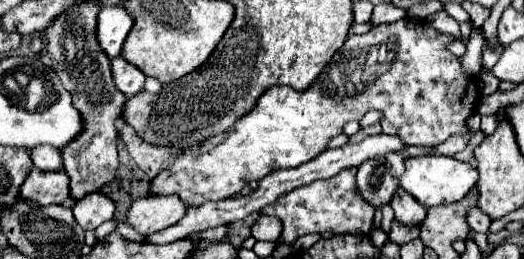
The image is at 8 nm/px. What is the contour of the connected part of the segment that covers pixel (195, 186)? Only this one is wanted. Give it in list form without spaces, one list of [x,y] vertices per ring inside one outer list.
[[[411,17],[377,25],[365,35],[349,35],[309,89],[295,91],[283,85],[267,89],[259,97],[255,109],[237,121],[237,127],[207,139],[197,151],[180,155],[173,165],[151,181],[149,192],[152,195],[179,195],[188,208],[200,206],[205,201],[229,199],[253,179],[263,179],[277,169],[291,169],[315,159],[327,149],[329,141],[343,131],[347,121],[359,121],[371,109],[383,111],[383,133],[399,135],[407,145],[435,147],[455,133],[465,133],[465,121],[475,113],[479,103],[479,89],[477,79],[467,75],[461,69],[459,59],[447,51],[445,45],[449,41],[449,35],[431,29],[425,21],[413,21]]]

